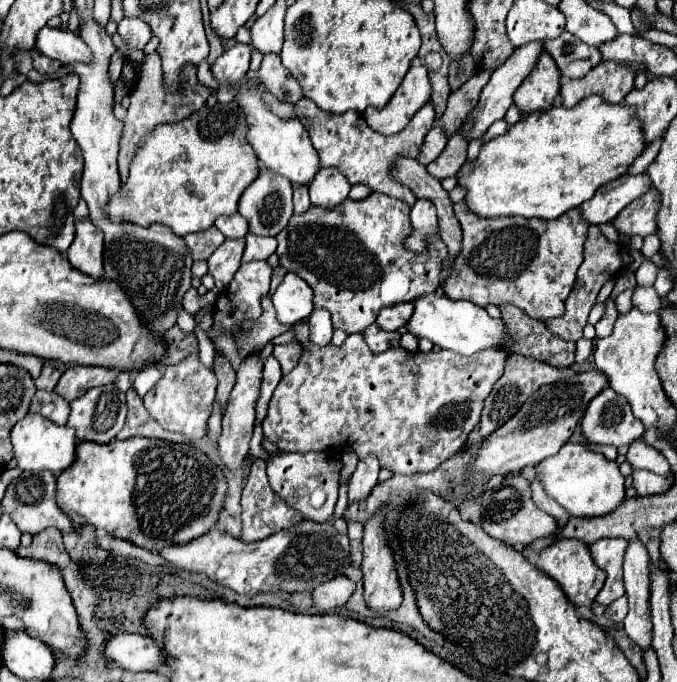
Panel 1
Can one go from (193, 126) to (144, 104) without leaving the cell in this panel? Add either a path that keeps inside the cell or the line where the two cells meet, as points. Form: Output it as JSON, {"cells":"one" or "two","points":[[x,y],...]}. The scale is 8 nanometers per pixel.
{"cells":"two","points":[[126,183],[129,179],[133,156],[140,148],[143,136],[151,133],[155,126],[180,122],[192,116],[205,105]]}

